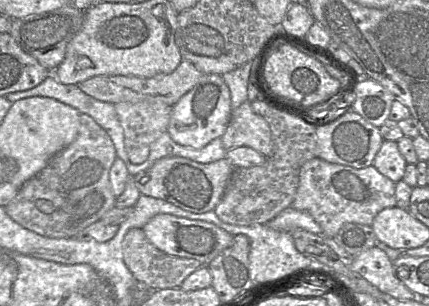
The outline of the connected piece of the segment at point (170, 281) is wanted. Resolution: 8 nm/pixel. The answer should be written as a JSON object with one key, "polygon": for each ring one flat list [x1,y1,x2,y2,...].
{"polygon":[[130,229,122,242,123,260,139,284,151,290,179,288,183,281,202,267,195,259,180,258,165,254,156,248,145,236,142,229]]}

